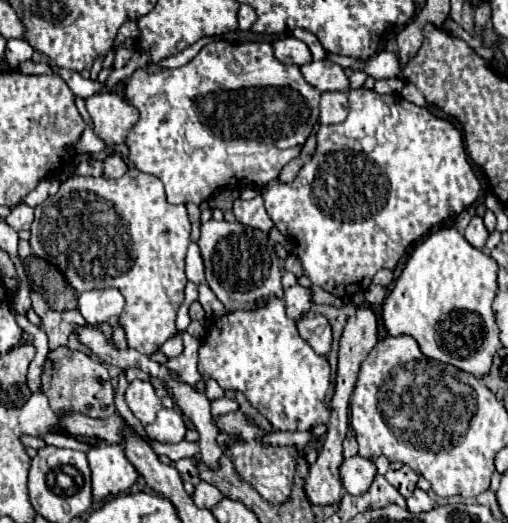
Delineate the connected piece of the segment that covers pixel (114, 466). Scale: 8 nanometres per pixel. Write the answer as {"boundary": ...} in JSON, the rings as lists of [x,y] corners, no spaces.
{"boundary":[[[120,444],[94,446],[88,452],[88,462],[92,470],[92,494],[98,502],[108,496],[126,494],[138,480],[138,472],[126,458]]]}

